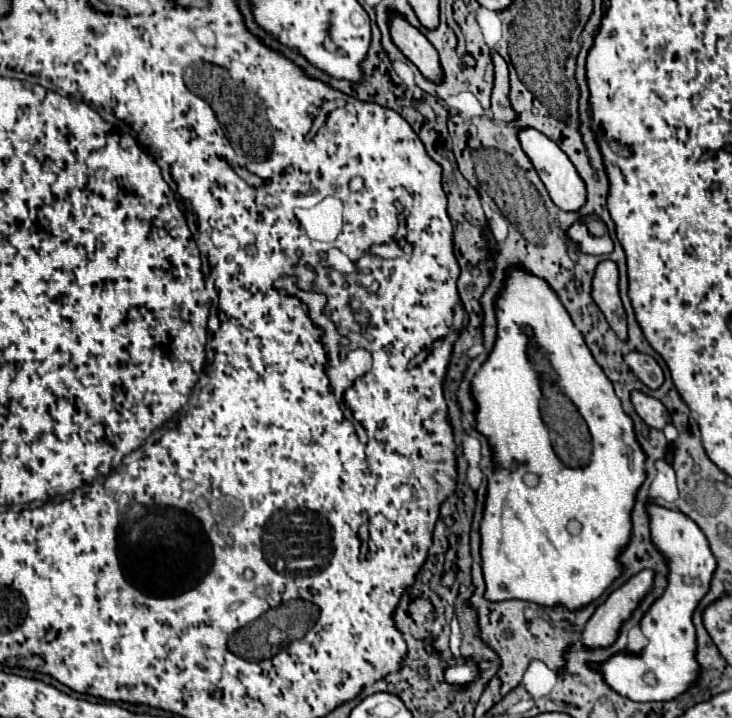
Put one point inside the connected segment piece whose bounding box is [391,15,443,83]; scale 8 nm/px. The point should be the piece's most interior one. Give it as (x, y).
(413, 45)

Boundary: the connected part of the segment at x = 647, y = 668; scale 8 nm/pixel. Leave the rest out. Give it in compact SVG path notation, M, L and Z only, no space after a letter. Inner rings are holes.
M659 505L647 507L651 517L651 539L655 547L667 557L669 563L669 585L647 615L641 621L641 631L649 639L649 645L641 655L619 653L601 665L593 665L603 671L605 681L619 695L631 701L673 701L693 687L701 675L701 665L697 663L697 633L693 625L693 613L699 601L707 595L711 587L711 577L715 573L715 555L709 549L709 541L703 531L683 513L671 511ZM645 673L655 675L655 685L643 681Z

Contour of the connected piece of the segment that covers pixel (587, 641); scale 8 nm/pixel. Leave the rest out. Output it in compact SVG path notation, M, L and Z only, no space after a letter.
M643 569L641 573L631 577L623 587L613 591L587 621L581 633L581 643L589 649L613 645L619 637L621 625L631 617L641 599L653 589L653 579L655 571Z

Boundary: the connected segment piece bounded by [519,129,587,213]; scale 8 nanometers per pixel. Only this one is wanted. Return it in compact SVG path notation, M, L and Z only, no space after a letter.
M525 129L519 133L519 139L521 139L521 145L523 145L523 151L529 155L531 163L535 165L541 181L545 183L553 203L563 209L563 211L579 211L585 203L587 203L587 189L585 189L585 181L579 177L575 165L569 161L569 157L551 141L547 139L543 133L535 131L535 129Z

